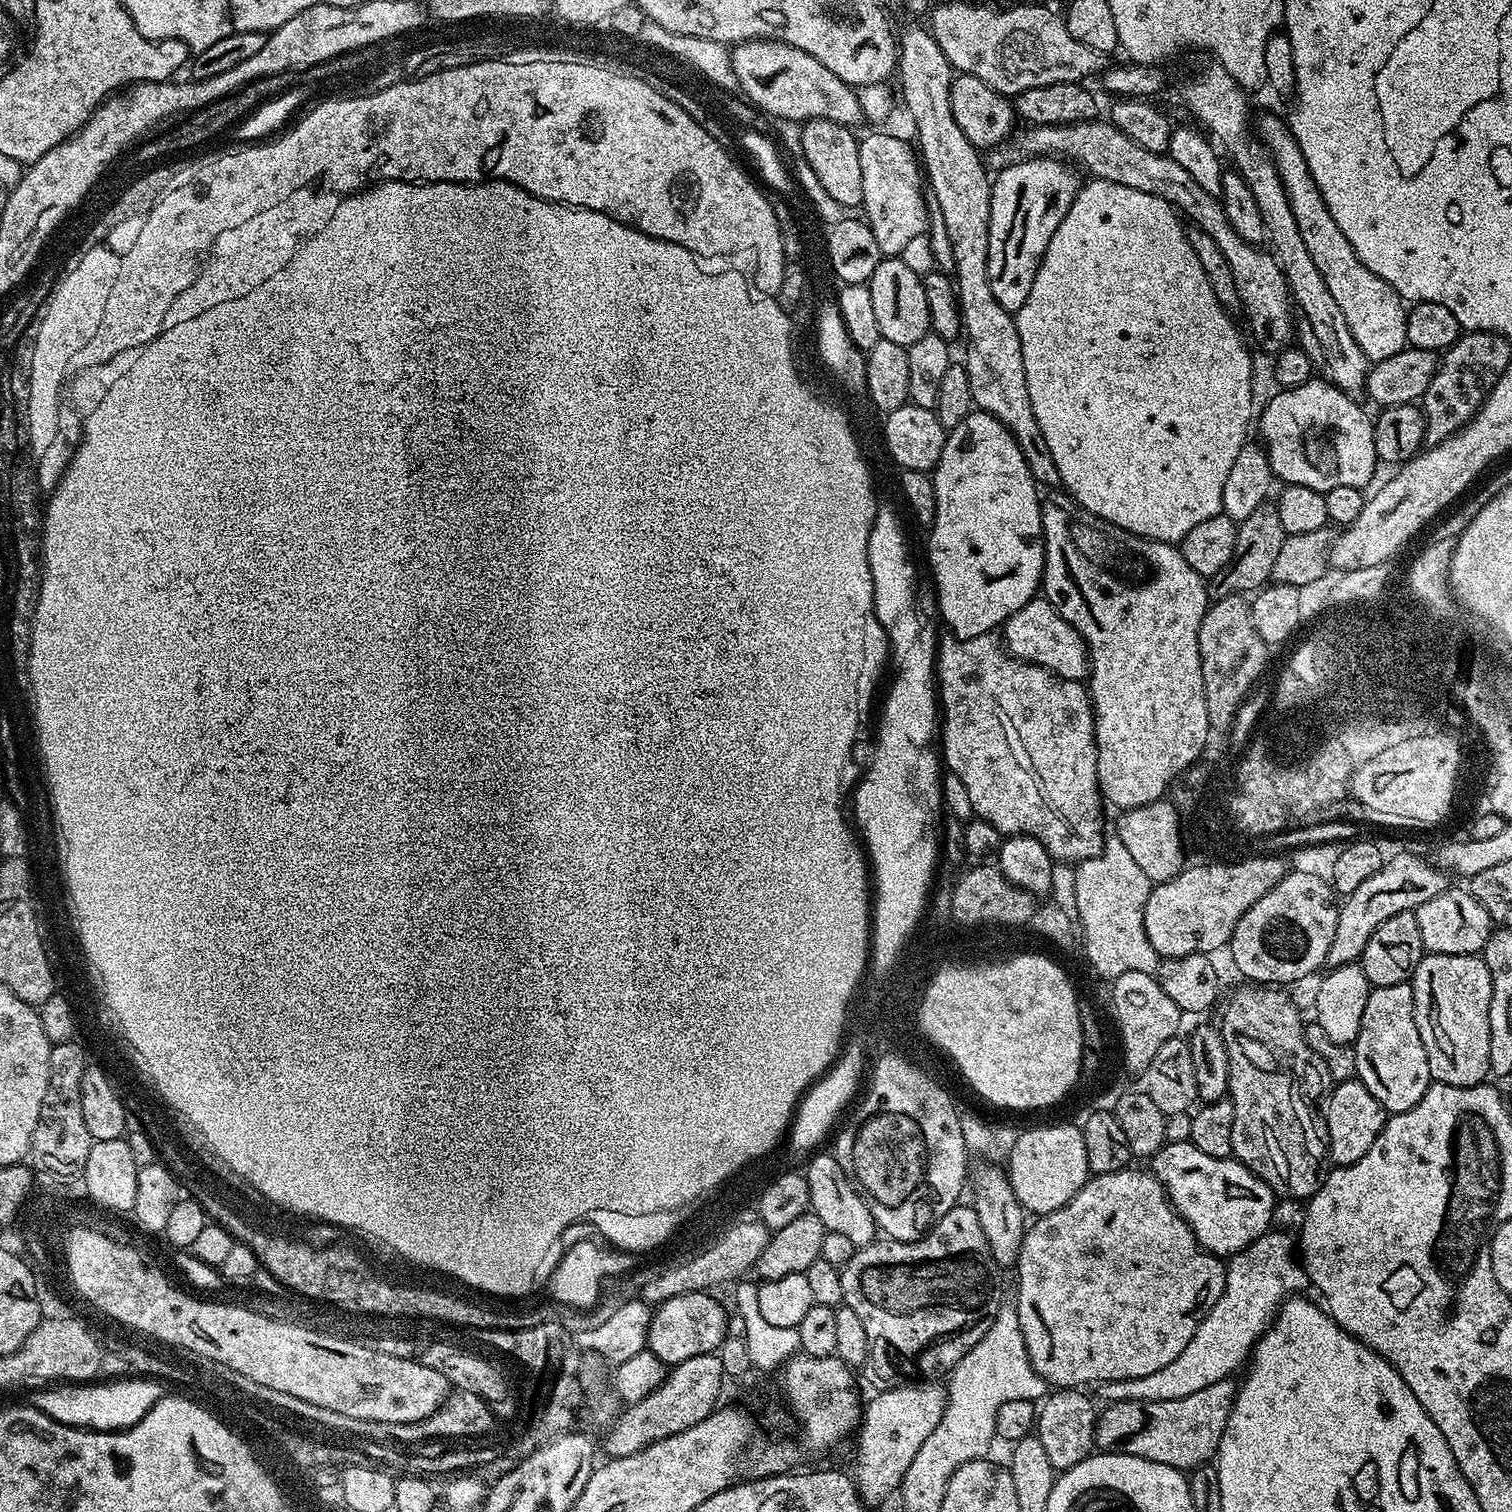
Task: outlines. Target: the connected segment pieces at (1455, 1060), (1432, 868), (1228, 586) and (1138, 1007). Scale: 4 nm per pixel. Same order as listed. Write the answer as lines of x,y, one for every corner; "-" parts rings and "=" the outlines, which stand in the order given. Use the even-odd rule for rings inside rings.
1437,952
1425,954
1420,959
1410,981
1414,990
1414,1014
1418,1022
1418,1034
1422,1034
1422,1046
1426,1046
1426,1054
1430,1062
1430,1074
1437,1084
1449,1084
1455,1088
1474,1088
1485,1083
1484,1076
1489,1075
1488,1059
1490,1058
1490,970
1486,970
1486,962
1479,955
1463,956
1462,954
1438,954
=
1404,852
1387,861
1378,874
1370,874
1354,894
1343,897
1336,913
1336,929
1334,942
1328,951
1326,961
1329,969
1341,968
1347,964
1357,963
1360,955
1366,950
1366,942
1370,942
1370,934
1386,922
1386,918
1394,918
1394,914
1411,912
1422,902
1430,902
1438,894
1442,894
1450,887
1449,877
1443,868
1435,863
1423,860
1420,856
1411,856
-
1448,879
1448,880
1447,880
=
1265,502
1250,514
1250,518
1239,521
1234,542
1234,554
1230,562
1218,574
1207,581
1208,595
1212,600
1221,600
1227,596
1252,594
1265,587
1272,580
1274,562
1278,559
1278,550
1282,550
1285,538
1282,518
1278,518
1275,503
=
1130,972
1111,981
1112,1012
1116,1015
1114,1026
1123,1029
1123,1038
1127,1044
1128,1060
1132,1067
1148,1067
1154,1054
1158,1054
1162,1042
1166,1042
1181,1031
1182,1013
1174,1006
1170,994
1162,990
1160,981
1150,973

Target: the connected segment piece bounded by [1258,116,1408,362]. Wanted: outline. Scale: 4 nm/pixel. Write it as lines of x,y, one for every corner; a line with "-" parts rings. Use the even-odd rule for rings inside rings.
1276,116
1262,117
1260,124
1258,120
1258,139
1276,164
1284,192
1290,202
1290,210
1298,222
1302,242
1306,242
1306,250
1310,250
1310,258
1314,258
1318,274
1322,274
1331,297
1338,302
1339,309
1345,315
1354,341
1358,342
1369,362
1390,358
1390,354
1398,354
1408,344
1408,314
1405,301
1392,289
1392,285
1387,284
1378,274
1374,274
1374,270
1367,268
1358,258
1358,254
1354,254
1350,238
1346,238
1346,234
1342,234
1340,224
1334,222
1306,166
1306,158
1302,158
1302,150
1289,132
1287,123
1281,117
1280,120

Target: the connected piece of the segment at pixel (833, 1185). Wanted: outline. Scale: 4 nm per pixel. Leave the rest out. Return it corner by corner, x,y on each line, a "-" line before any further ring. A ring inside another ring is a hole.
817,1151
807,1161
809,1164
808,1168
806,1167
808,1189
810,1190
810,1211
818,1214
818,1218
822,1218
822,1226
825,1230
843,1234
850,1238
855,1246
872,1243
877,1239
878,1227
865,1197
854,1187
831,1151
819,1152

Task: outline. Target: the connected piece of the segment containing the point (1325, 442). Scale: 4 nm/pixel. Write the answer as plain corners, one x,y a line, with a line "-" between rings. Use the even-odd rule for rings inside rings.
1313,378
1302,386
1287,390
1276,390
1268,400
1264,413
1259,413
1260,432
1264,435
1268,461
1272,467
1273,477
1285,485
1297,484
1310,486
1310,490
1329,492
1334,486
1354,486
1367,489
1372,475
1378,467
1375,452
1375,423
1368,417
1351,395
1348,395
1327,379

